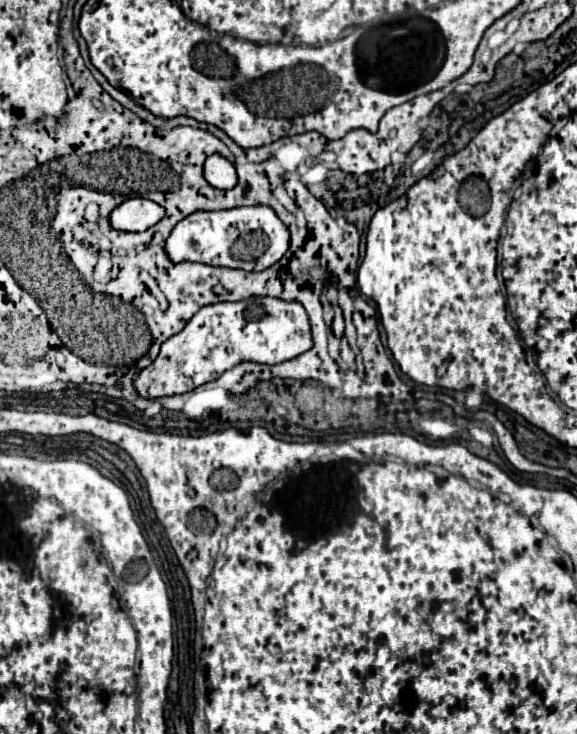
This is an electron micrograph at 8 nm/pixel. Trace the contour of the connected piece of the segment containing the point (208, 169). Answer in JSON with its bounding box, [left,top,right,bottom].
[204,154,238,190]

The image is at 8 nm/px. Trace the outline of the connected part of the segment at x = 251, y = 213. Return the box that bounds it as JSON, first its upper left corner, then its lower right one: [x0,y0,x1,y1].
[166,206,290,272]

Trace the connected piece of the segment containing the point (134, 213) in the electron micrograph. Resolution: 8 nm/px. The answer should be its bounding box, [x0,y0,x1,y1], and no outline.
[110,198,164,232]

